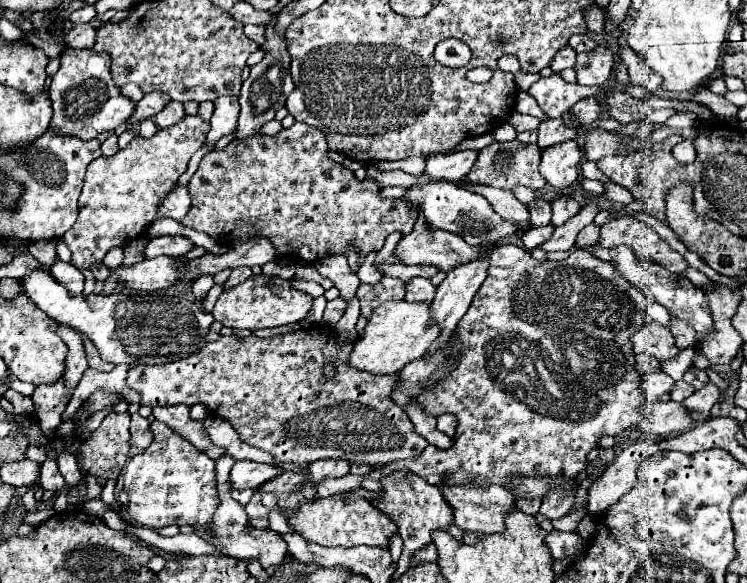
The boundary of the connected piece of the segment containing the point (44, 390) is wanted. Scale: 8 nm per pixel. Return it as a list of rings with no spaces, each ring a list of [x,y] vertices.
[[[65,376],[59,380],[61,382],[55,382],[55,384],[39,384],[31,396],[35,404],[33,416],[39,420],[41,432],[47,438],[55,434],[57,426],[61,424],[61,414],[69,404],[69,394],[67,394],[69,388],[65,386]]]

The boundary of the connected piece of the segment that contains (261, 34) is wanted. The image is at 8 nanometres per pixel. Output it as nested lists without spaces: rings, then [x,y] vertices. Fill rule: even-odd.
[[[245,24],[245,28],[243,28],[243,32],[251,38],[251,40],[255,40],[259,46],[263,44],[263,38],[265,38],[265,28],[263,26],[253,26],[253,24]]]

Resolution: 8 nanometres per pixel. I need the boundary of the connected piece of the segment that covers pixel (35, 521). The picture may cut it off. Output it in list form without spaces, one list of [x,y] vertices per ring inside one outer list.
[[[44,509],[38,510],[34,513],[26,513],[24,516],[24,522],[32,525],[32,526],[39,526],[39,524],[48,520],[51,516],[54,516],[56,513],[53,509]]]

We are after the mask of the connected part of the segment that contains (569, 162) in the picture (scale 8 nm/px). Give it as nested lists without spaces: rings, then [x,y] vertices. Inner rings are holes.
[[[575,140],[547,146],[541,150],[541,176],[555,190],[565,190],[577,180],[577,170],[581,166],[583,152]]]

